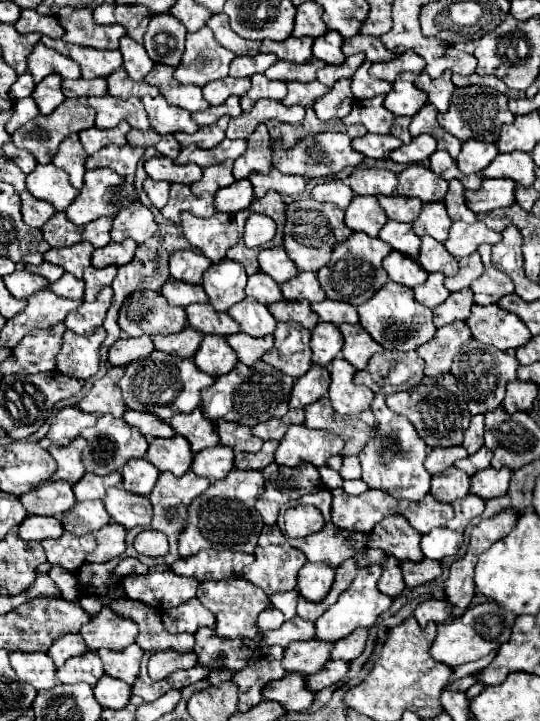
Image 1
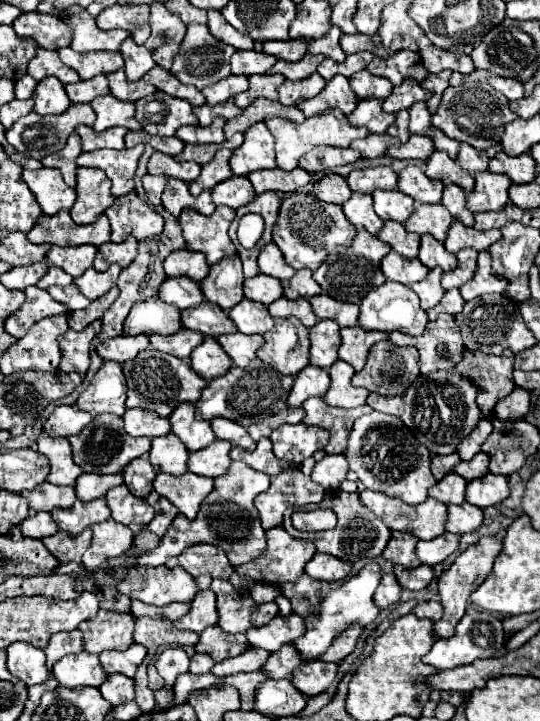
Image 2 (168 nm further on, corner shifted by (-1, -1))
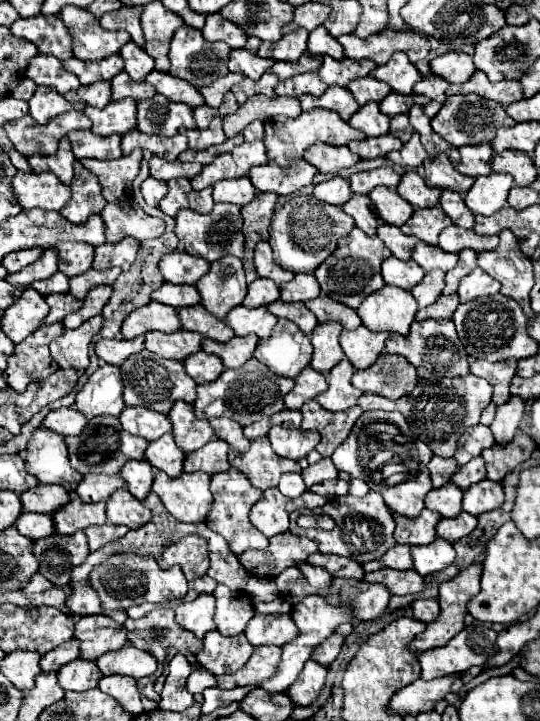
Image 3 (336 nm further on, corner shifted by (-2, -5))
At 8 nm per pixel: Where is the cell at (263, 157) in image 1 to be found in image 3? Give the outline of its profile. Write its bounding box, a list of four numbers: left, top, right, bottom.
[233,120,267,178]

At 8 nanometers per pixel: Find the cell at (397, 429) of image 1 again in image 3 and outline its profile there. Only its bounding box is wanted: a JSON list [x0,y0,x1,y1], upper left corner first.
[331,410,433,518]

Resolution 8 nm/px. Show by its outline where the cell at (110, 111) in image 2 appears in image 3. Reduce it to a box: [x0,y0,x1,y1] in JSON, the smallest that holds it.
[85,100,137,136]

